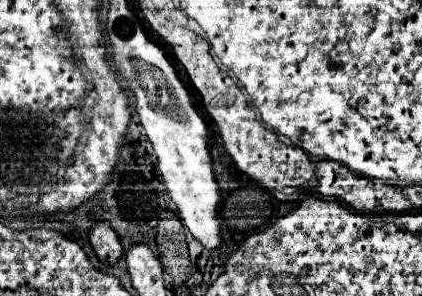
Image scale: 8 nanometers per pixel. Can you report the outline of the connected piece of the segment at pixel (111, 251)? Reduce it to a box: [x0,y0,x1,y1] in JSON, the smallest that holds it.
[90,221,122,265]

